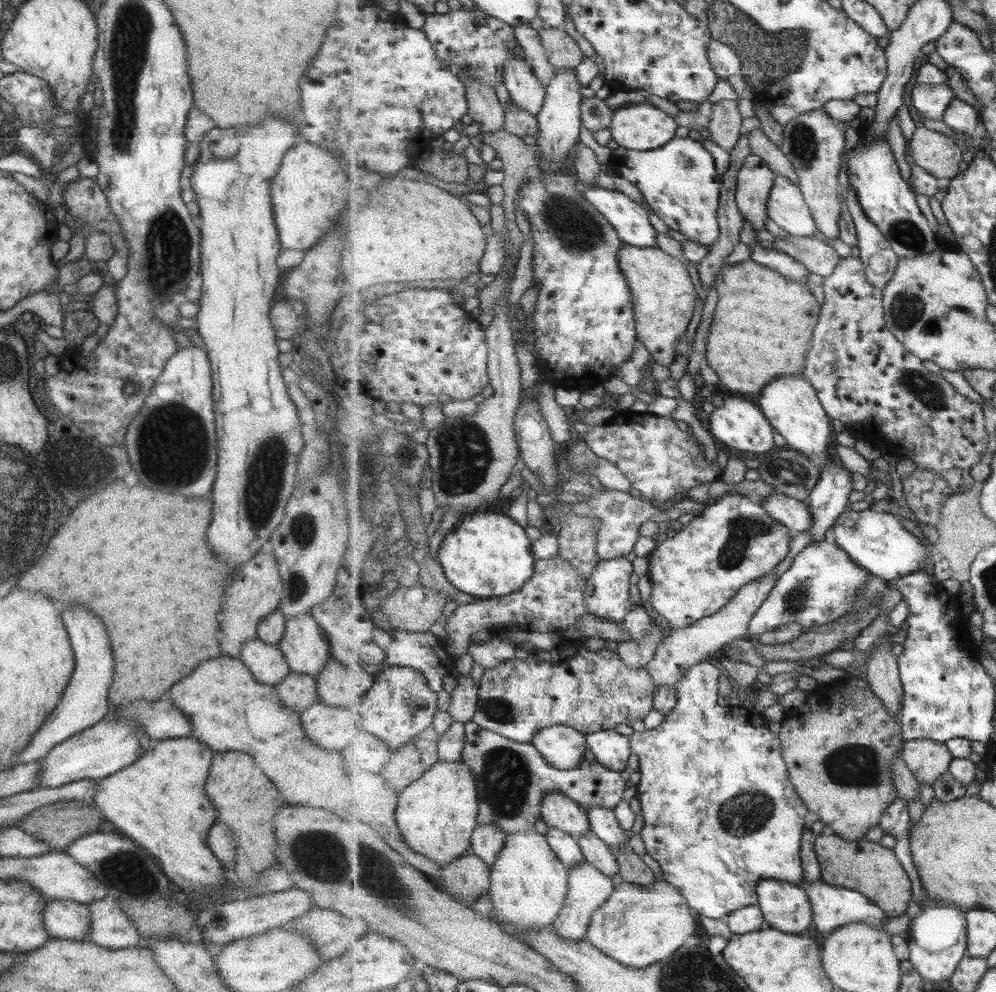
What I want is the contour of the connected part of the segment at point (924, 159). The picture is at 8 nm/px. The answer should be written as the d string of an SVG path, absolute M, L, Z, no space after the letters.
M919 124L909 143L914 162L937 179L953 180L963 171L959 164L963 162L964 149L952 137Z

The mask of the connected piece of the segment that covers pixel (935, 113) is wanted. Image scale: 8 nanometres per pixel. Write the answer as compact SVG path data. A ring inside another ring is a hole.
M916 84L911 92L913 107L919 115L927 119L941 121L953 100L955 100L953 90L943 84Z

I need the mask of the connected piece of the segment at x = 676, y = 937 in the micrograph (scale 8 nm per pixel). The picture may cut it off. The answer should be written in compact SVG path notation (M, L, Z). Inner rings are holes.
M665 880L651 886L623 881L609 900L593 913L586 940L601 952L631 968L647 968L675 954L697 932L698 916L687 898Z

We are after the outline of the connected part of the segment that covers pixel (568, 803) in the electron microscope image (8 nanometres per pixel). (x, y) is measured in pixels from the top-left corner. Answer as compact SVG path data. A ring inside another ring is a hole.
M551 790L549 794L545 794L545 797L541 806L541 814L548 826L559 828L577 840L583 834L592 831L587 810L569 796L565 796L563 792Z

